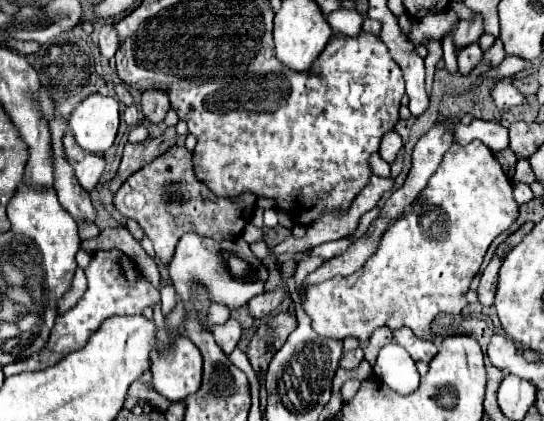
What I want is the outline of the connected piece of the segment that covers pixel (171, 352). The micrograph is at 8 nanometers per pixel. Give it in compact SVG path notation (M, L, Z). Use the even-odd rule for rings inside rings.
M161 302L157 303L153 309L153 320L157 324L157 338L159 338L159 347L163 350L151 354L151 374L153 374L153 388L169 398L171 402L185 400L189 394L197 392L201 386L201 370L203 370L203 356L199 348L185 336L175 336L169 338L163 324L163 314L161 311Z

